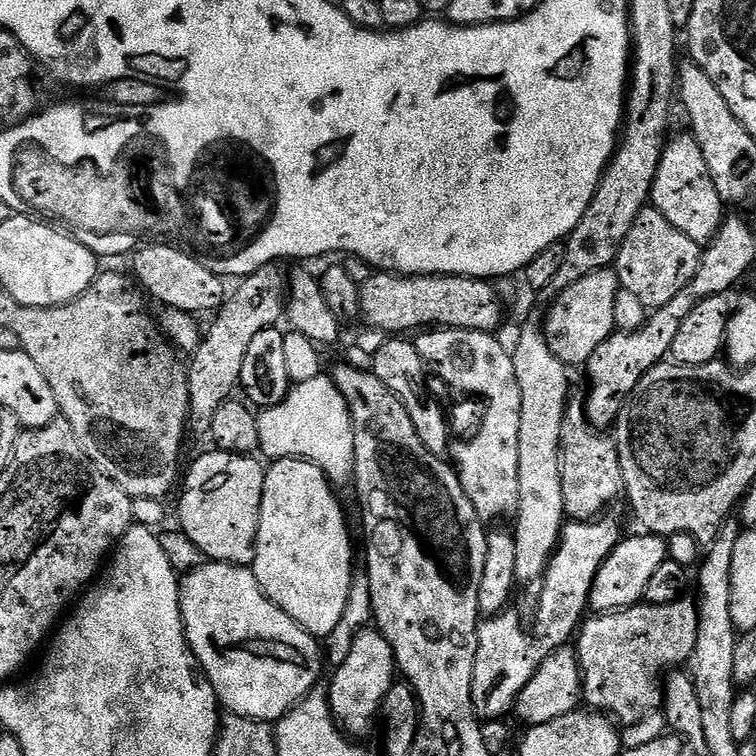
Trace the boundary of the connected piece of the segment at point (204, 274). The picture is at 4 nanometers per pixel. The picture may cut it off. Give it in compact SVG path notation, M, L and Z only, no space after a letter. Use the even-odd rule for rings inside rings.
M167 242L145 243L143 247L131 253L130 260L132 260L133 272L131 275L135 283L149 297L152 295L164 308L173 308L189 314L201 314L200 312L212 314L224 302L225 281L210 270L206 270L206 266L202 266L202 262L198 262L196 257L179 252L177 248L170 247Z

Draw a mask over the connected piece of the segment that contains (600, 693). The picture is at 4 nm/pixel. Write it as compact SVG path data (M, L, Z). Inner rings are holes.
M685 598L670 602L666 606L641 602L630 608L622 608L618 612L596 614L591 618L583 621L574 640L576 657L580 663L580 690L583 703L591 711L599 712L621 725L637 724L647 712L656 712L661 707L662 677L665 673L687 665L692 659L694 642L698 642L696 601Z

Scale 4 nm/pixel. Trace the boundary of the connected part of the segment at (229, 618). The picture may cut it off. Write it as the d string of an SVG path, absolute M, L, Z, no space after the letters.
M205 562L180 580L180 613L197 662L216 692L217 701L228 712L246 718L279 722L313 688L320 676L320 648L317 637L302 630L260 589L251 567Z

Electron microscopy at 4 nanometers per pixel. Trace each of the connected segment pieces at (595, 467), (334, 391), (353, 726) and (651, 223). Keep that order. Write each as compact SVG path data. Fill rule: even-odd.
M576 398L569 399L568 408L565 409L562 418L560 470L564 515L569 521L595 520L607 509L604 508L607 504L621 499L624 479L616 441L611 435L597 432L590 426L584 413L584 405Z
M321 374L318 378L310 378L310 382L292 384L288 397L276 408L263 409L256 421L261 457L268 456L269 461L308 460L324 471L324 476L336 490L353 483L356 455L352 415L331 375Z
M368 626L365 632L358 633L353 638L344 661L337 666L332 681L326 684L328 705L340 731L352 738L364 735L367 737L373 731L376 717L380 715L382 698L386 698L397 676L398 669L392 647L382 633L372 626Z
M646 207L634 218L634 226L622 238L622 246L616 255L614 271L625 292L634 294L645 310L655 310L674 302L674 298L698 274L702 245L694 238L686 238L678 226L666 222L654 207Z

